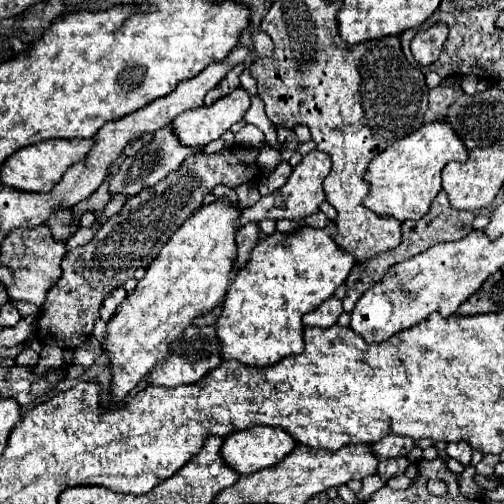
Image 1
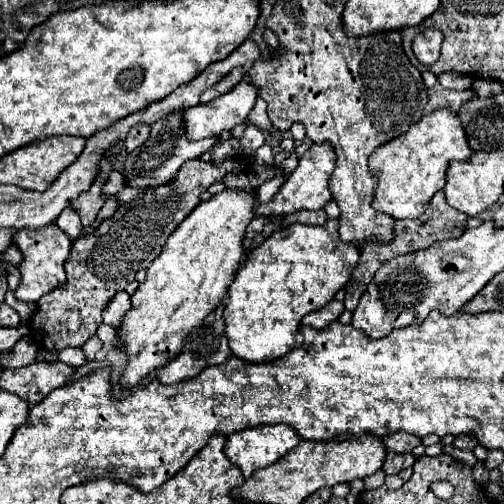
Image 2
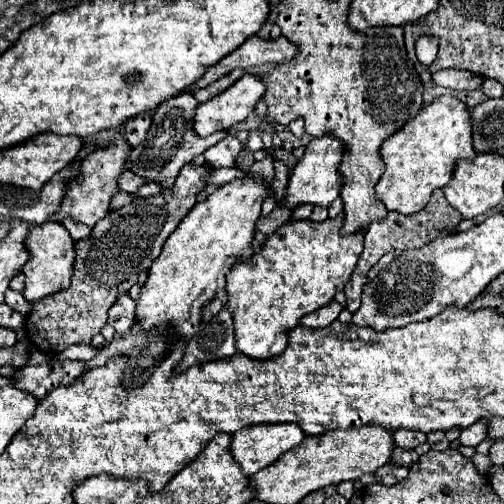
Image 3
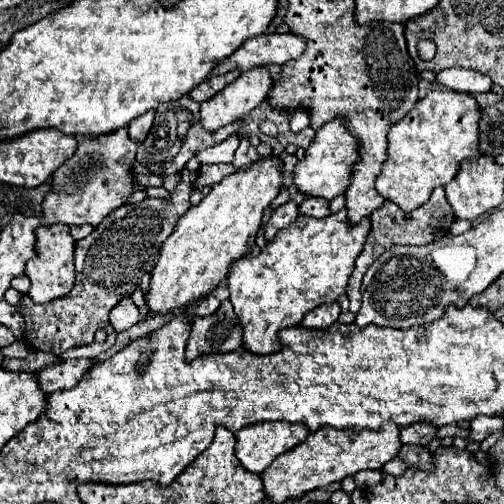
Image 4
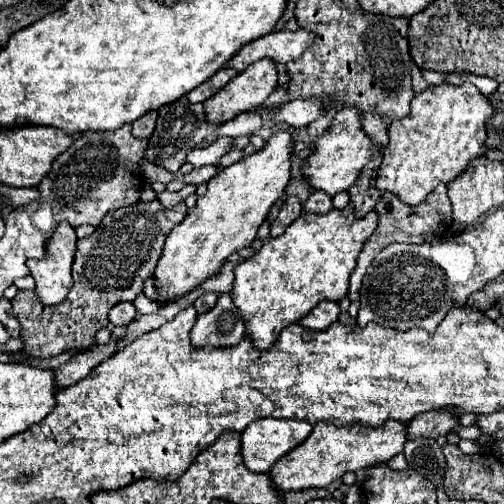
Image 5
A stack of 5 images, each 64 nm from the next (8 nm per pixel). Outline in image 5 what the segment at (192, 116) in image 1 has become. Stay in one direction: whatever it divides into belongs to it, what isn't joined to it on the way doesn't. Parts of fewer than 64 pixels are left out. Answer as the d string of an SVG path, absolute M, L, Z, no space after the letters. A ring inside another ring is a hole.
M260 60L250 64L244 72L240 72L234 80L230 80L220 92L216 92L216 96L210 96L204 102L204 114L206 120L210 124L224 124L228 120L232 120L234 116L238 116L240 112L254 112L278 86L278 74L274 68L272 60Z

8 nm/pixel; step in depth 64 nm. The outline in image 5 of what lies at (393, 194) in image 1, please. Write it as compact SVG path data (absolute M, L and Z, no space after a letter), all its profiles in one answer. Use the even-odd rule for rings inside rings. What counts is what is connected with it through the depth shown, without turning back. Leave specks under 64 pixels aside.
M440 84L440 86L430 86L422 94L416 94L412 100L412 110L408 116L402 120L396 120L388 128L390 144L384 152L382 166L376 176L376 190L380 192L392 192L398 196L404 204L416 206L426 196L438 186L438 184L448 184L454 180L458 174L464 172L464 168L470 164L470 160L484 156L488 148L484 146L486 140L486 126L484 122L492 116L492 106L490 102L472 86L472 84L462 84L462 86L452 86L452 84Z

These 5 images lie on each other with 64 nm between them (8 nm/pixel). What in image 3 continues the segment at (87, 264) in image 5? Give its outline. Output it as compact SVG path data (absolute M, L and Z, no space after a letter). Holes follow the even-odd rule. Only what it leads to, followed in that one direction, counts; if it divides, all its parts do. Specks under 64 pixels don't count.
M186 164L180 170L174 186L164 188L154 196L134 198L128 206L108 212L108 216L104 216L92 228L88 238L78 240L70 286L46 296L44 300L36 300L26 318L32 342L38 344L36 340L44 340L48 344L48 354L58 354L72 344L90 344L90 338L106 324L108 308L118 296L126 294L130 286L136 284L138 274L148 270L160 256L166 238L196 204L198 192L206 188L210 172L210 166Z

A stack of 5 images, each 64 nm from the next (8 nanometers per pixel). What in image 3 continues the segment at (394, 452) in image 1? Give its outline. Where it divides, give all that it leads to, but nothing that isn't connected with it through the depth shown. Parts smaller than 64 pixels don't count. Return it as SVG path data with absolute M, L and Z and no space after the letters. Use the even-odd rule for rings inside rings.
M396 430L392 438L394 438L394 444L404 450L414 450L416 446L426 442L426 434L412 432L412 430Z

